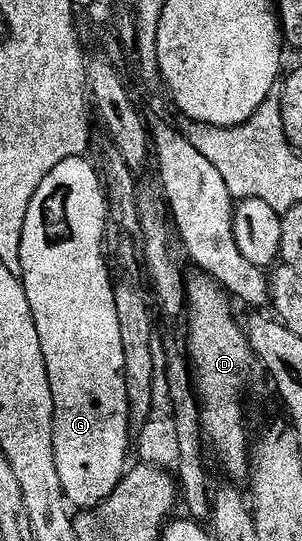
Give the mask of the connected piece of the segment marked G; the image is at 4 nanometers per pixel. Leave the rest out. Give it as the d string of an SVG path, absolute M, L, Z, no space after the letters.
M68 157L62 163L58 163L58 167L54 167L54 171L50 171L50 175L46 175L46 179L42 179L34 199L30 199L30 211L26 211L26 223L22 231L21 271L19 276L24 283L26 299L30 299L30 307L34 315L34 327L38 327L38 343L42 343L42 355L50 379L50 391L54 395L54 463L58 463L58 479L62 479L64 498L80 511L93 509L95 505L102 504L112 494L114 487L118 487L118 483L123 479L126 466L129 464L128 449L130 453L121 324L118 323L117 308L115 306L114 281L112 277L108 278L108 265L104 262L104 237L100 233L92 233L92 209L102 208L103 210L105 205L105 186L102 184L102 177L96 173L92 162L84 157Z

